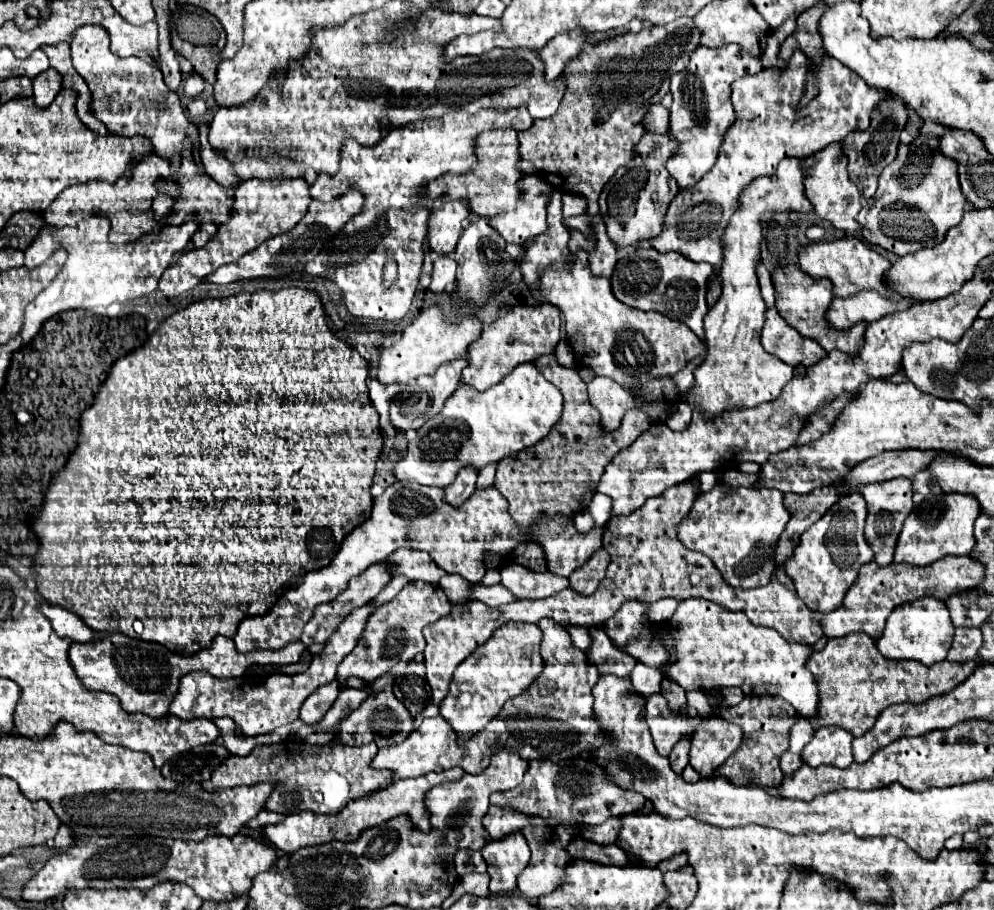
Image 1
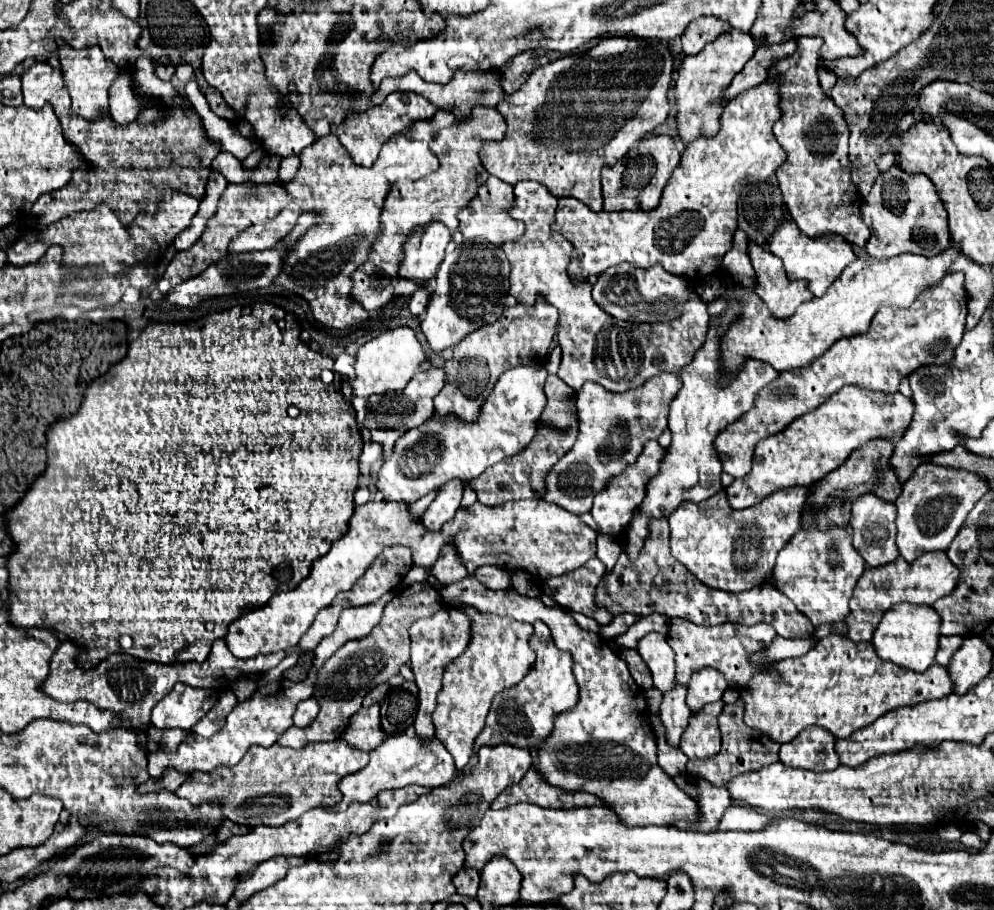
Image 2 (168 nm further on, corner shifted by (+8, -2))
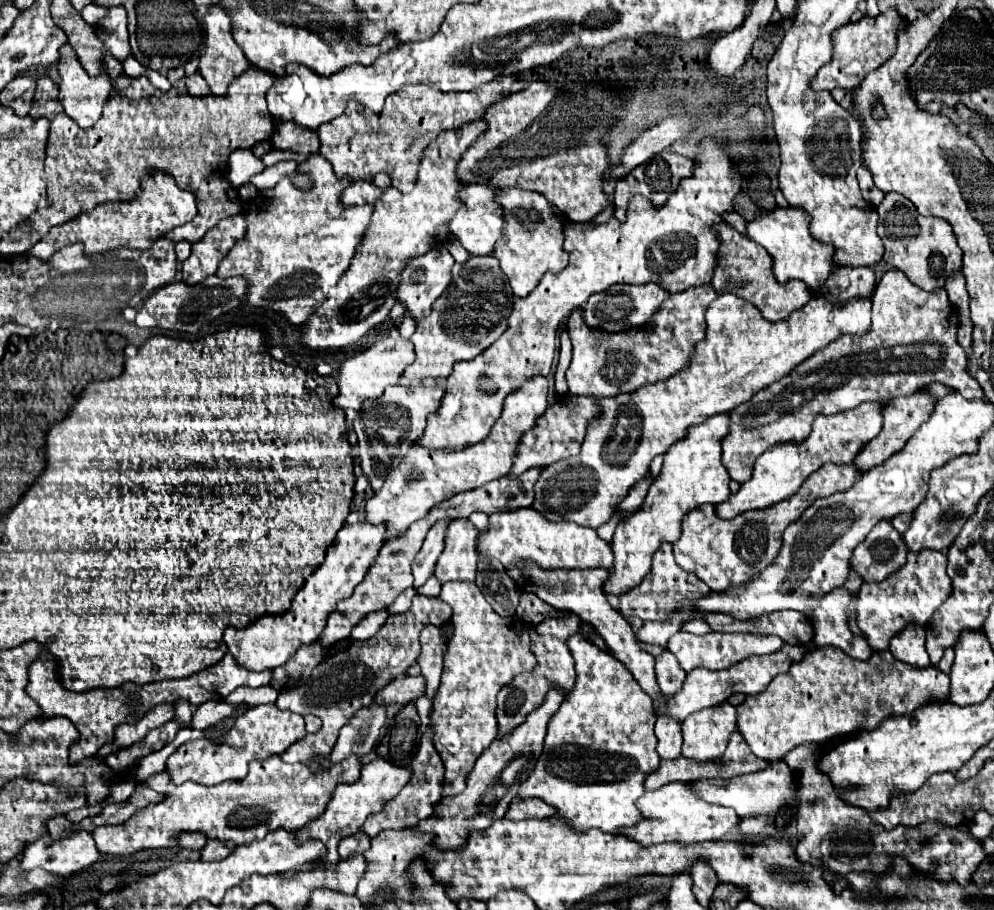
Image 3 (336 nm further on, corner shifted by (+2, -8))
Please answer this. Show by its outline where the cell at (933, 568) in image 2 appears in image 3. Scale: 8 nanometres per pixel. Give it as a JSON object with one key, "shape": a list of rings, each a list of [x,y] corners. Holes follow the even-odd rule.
{"shape":[[[938,551],[908,553],[908,561],[880,583],[862,583],[858,593],[858,627],[874,651],[884,651],[890,639],[908,625],[926,625],[934,611],[948,599],[952,581],[946,575],[946,555]]]}

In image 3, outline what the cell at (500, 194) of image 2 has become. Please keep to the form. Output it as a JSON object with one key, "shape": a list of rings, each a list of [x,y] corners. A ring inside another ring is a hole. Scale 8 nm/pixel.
{"shape":[[[470,185],[460,191],[462,207],[450,221],[450,233],[462,243],[462,247],[470,255],[490,255],[494,251],[494,243],[498,235],[502,235],[502,227],[506,225],[502,219],[502,207],[494,203],[494,189],[486,185]]]}

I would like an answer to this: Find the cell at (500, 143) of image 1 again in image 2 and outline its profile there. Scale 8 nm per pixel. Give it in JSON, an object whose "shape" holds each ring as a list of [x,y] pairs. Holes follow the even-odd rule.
{"shape":[[[476,107],[472,109],[472,115],[462,119],[458,113],[454,113],[460,119],[460,125],[444,129],[444,133],[436,135],[436,141],[432,141],[432,149],[436,149],[436,157],[440,157],[440,169],[436,173],[430,173],[428,177],[422,177],[418,181],[400,181],[400,185],[392,185],[392,193],[388,193],[386,203],[384,203],[384,213],[380,217],[380,237],[376,245],[372,247],[368,259],[360,269],[356,269],[354,277],[354,287],[352,287],[352,297],[356,297],[368,313],[376,313],[376,309],[382,309],[392,297],[394,297],[394,283],[398,279],[398,269],[402,261],[402,245],[408,237],[408,233],[414,227],[424,227],[430,221],[442,221],[450,231],[456,231],[458,227],[458,213],[468,207],[468,203],[476,197],[478,187],[482,187],[488,179],[488,171],[484,169],[480,161],[480,149],[490,143],[490,141],[502,141],[506,135],[506,121],[496,109],[488,107]]]}

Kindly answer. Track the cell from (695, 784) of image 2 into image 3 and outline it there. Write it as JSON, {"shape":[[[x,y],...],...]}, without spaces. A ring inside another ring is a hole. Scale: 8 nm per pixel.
{"shape":[[[668,783],[666,787],[660,787],[656,791],[646,791],[638,799],[636,807],[642,813],[642,821],[634,827],[622,827],[614,835],[626,835],[626,839],[636,841],[642,847],[652,847],[656,843],[668,841],[678,841],[684,845],[718,841],[724,839],[738,823],[738,815],[728,807],[714,807],[702,803],[700,799],[694,799],[694,791],[690,791],[690,785],[686,783]]]}

